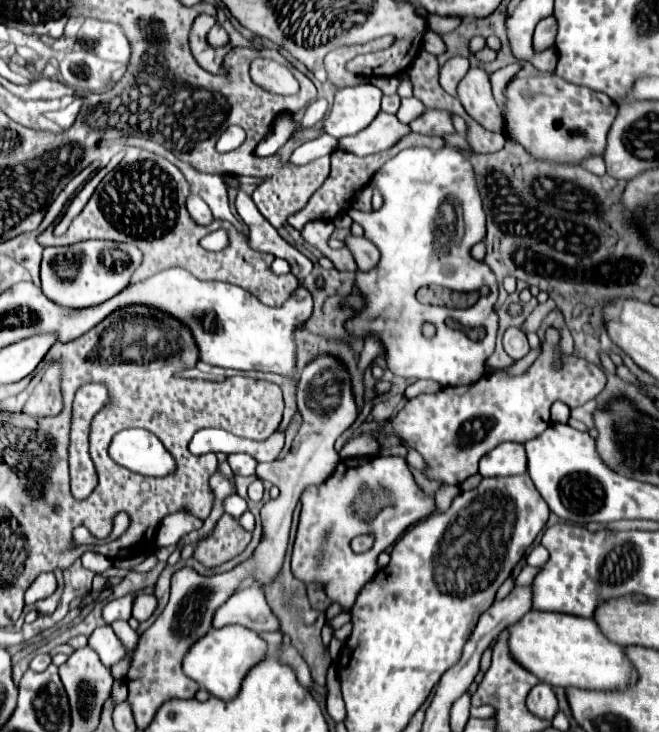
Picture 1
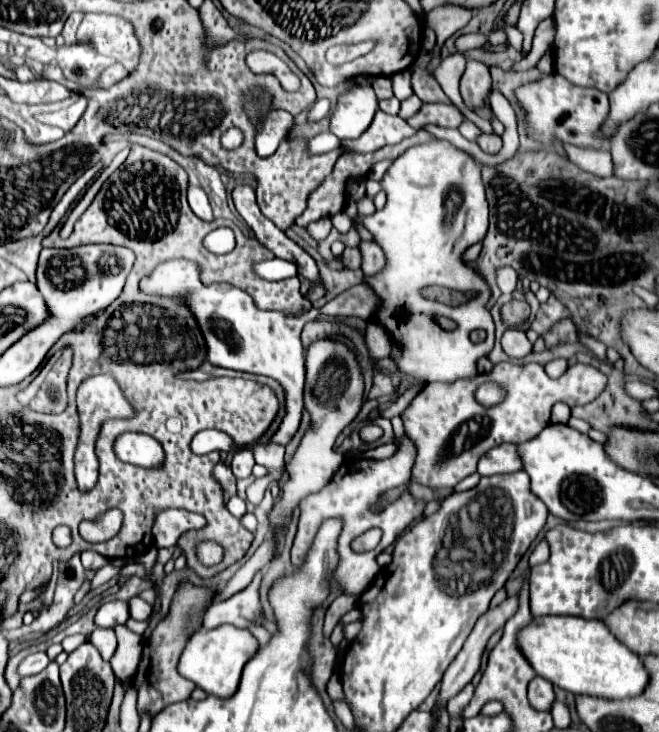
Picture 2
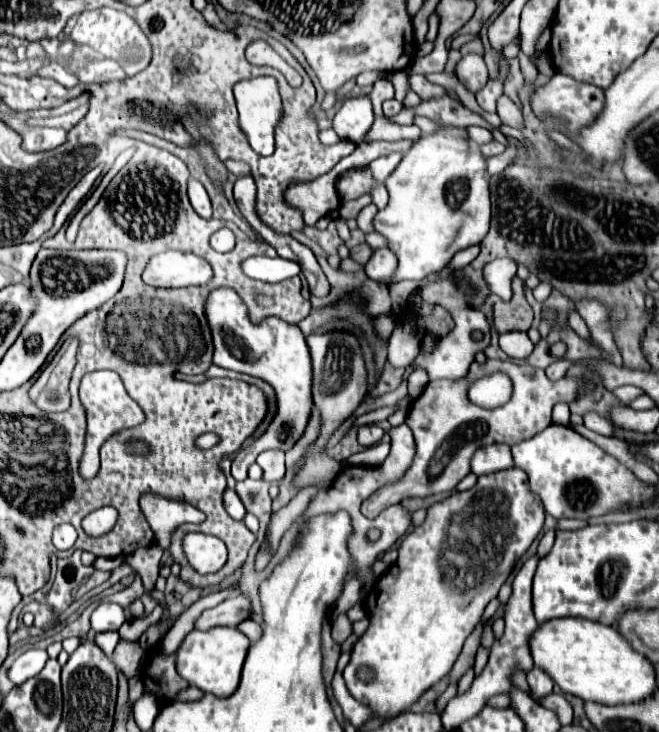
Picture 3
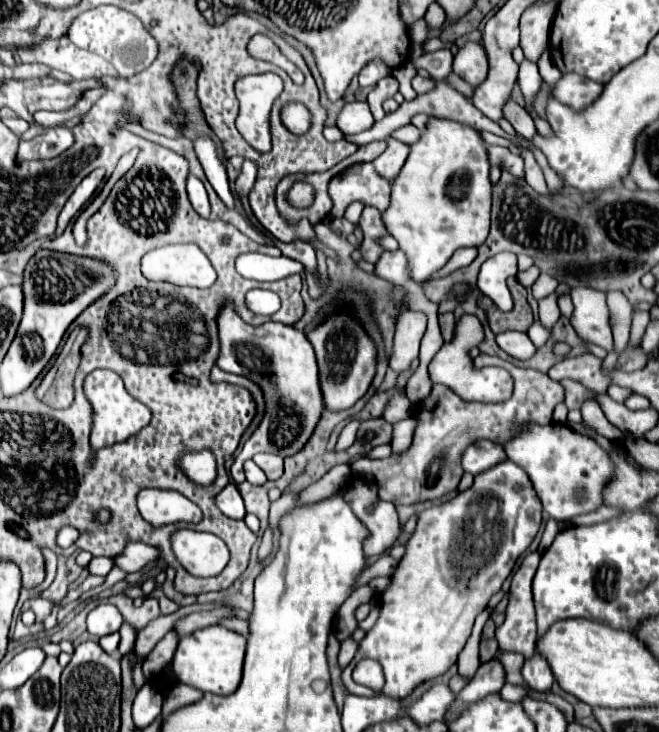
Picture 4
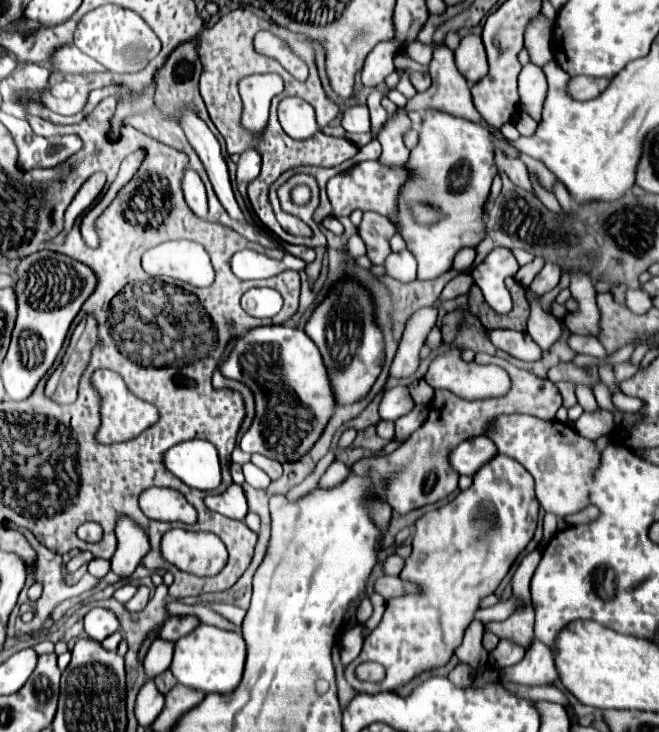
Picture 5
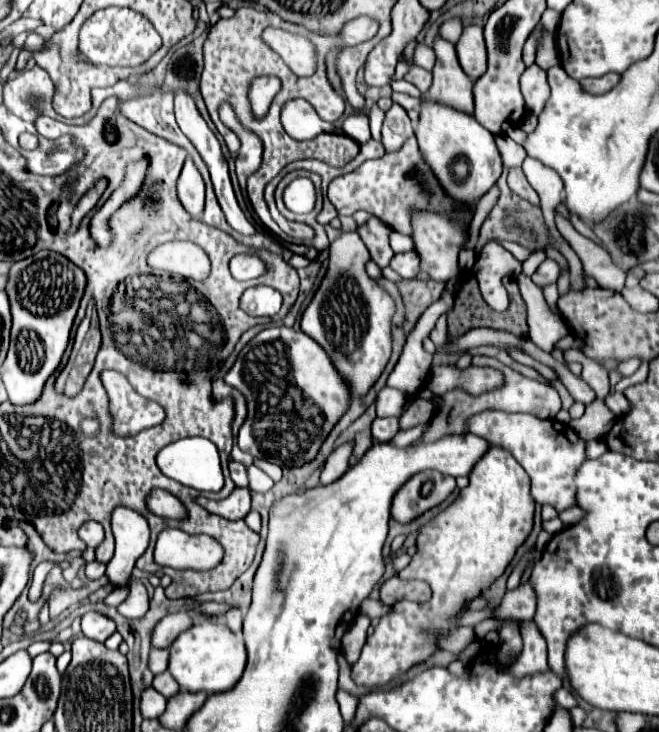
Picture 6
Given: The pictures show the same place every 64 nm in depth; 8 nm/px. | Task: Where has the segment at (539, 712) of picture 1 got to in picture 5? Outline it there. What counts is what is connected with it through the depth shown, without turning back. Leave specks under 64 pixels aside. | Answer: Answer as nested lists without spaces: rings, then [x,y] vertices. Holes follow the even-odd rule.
[[[534,640],[534,644],[526,650],[524,660],[516,666],[500,670],[500,678],[528,686],[546,686],[558,678],[558,672],[548,646]]]

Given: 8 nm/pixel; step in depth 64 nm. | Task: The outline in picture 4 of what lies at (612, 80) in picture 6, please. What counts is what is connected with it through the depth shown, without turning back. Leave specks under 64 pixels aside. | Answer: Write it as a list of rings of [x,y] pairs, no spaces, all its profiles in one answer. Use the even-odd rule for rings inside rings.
[[[562,74],[560,82],[552,88],[552,96],[564,106],[572,106],[572,110],[580,110],[592,104],[602,94],[602,84],[588,80],[578,74]]]

